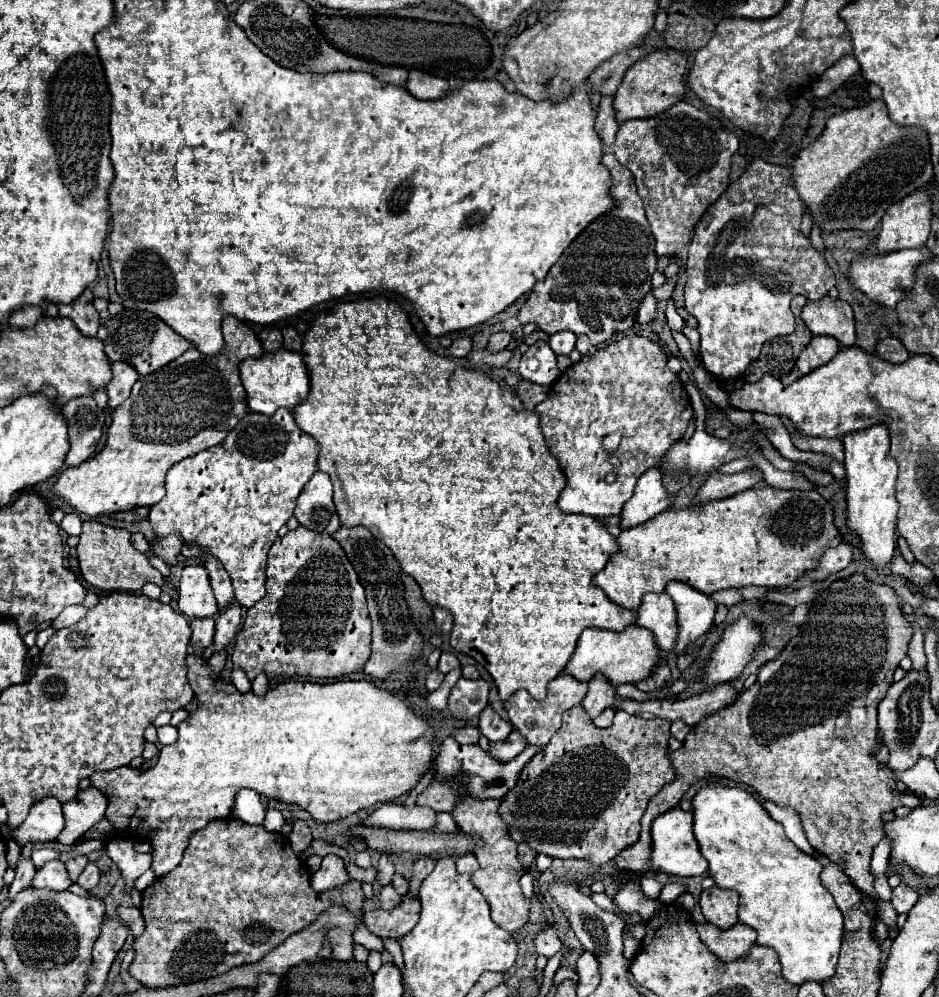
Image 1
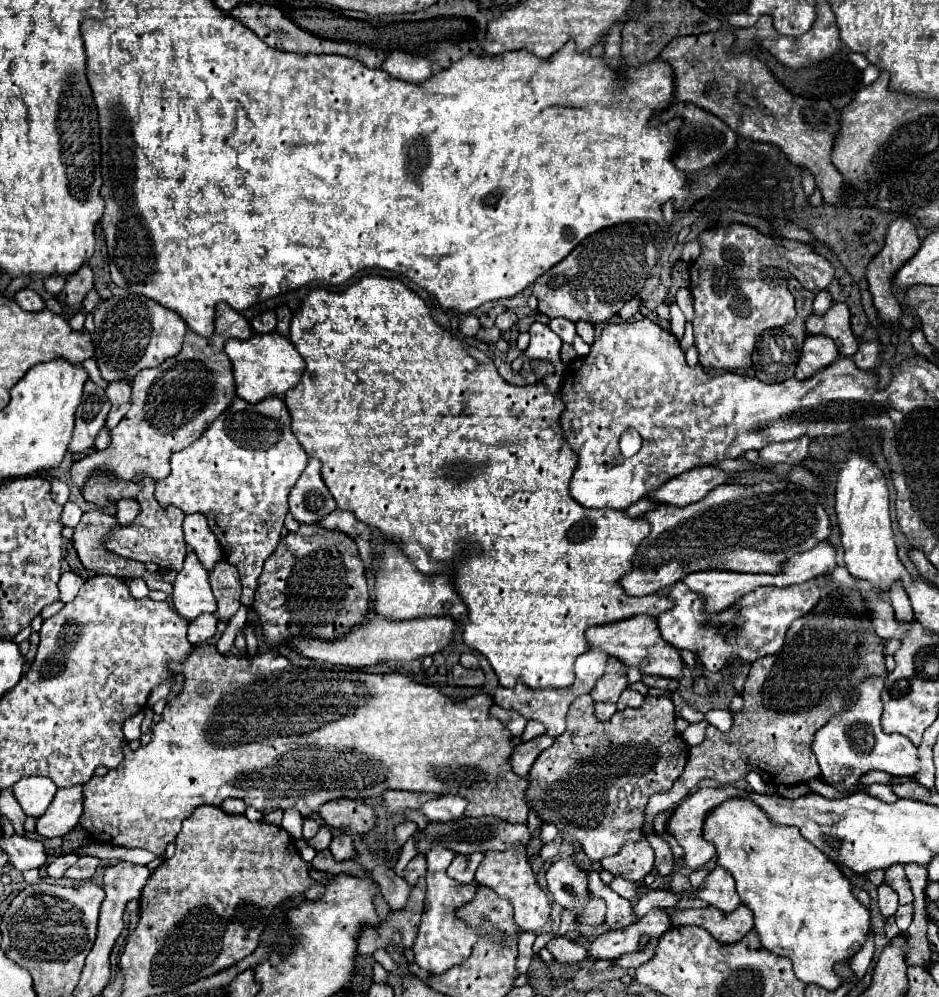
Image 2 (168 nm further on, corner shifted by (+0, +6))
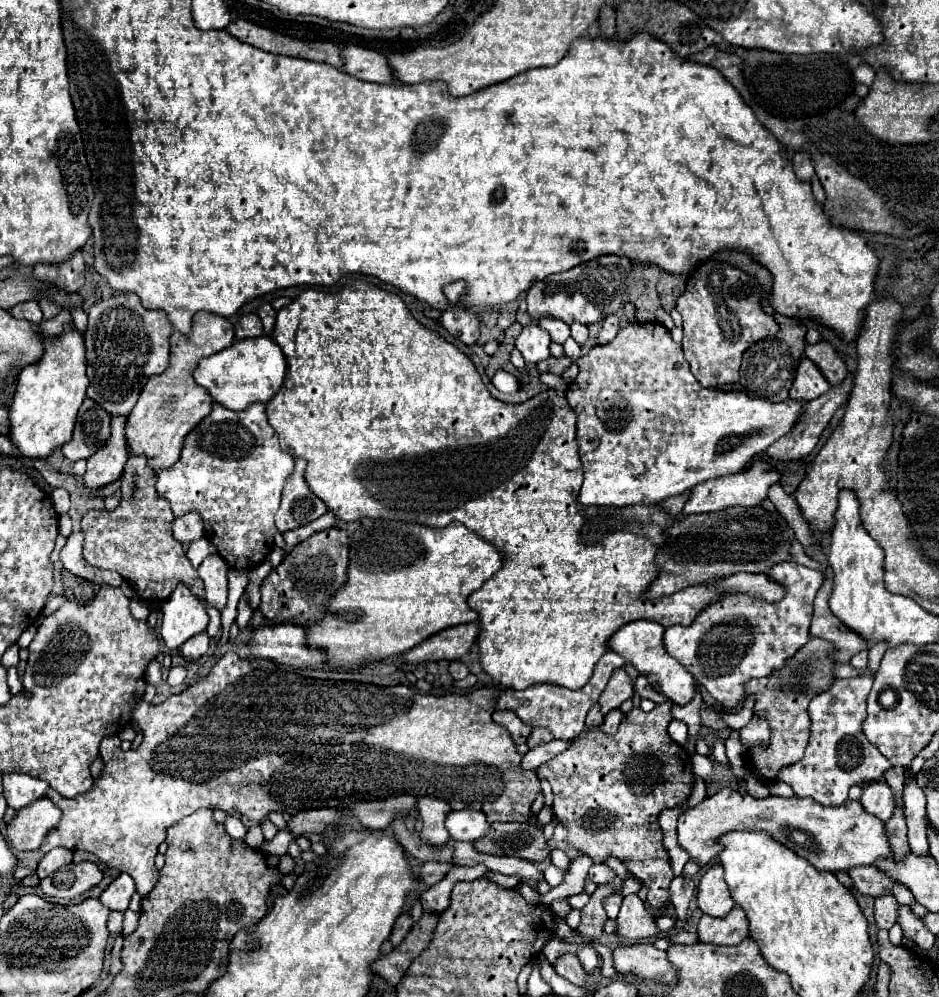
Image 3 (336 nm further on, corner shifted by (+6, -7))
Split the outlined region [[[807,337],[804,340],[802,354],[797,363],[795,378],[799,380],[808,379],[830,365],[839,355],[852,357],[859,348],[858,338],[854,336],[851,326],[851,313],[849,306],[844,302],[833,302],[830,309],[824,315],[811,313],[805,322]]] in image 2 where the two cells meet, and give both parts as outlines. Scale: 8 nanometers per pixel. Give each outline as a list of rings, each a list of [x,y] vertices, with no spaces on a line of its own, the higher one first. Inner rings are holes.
[[[833,302],[824,315],[811,313],[805,327],[807,334],[833,340],[838,346],[839,355],[852,357],[858,351],[859,342],[852,332],[850,309],[844,302]]]
[[[807,334],[797,363],[795,378],[808,379],[839,357],[838,346],[826,336]]]

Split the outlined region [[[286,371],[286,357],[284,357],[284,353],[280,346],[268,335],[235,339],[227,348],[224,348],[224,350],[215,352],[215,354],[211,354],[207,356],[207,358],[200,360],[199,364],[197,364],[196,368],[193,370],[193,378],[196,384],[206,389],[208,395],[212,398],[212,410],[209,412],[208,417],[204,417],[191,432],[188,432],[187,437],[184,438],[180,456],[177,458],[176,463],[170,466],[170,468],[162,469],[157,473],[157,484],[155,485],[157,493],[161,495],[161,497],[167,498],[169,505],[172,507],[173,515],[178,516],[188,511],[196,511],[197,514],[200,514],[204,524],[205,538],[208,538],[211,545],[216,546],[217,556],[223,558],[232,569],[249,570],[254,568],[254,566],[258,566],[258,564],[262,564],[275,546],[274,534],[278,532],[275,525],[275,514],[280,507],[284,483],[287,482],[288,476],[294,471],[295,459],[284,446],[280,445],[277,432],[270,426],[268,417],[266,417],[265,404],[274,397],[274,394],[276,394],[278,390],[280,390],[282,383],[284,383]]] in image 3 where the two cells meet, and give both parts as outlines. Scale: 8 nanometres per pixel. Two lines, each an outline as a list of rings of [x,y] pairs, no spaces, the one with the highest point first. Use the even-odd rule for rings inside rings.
[[[268,335],[235,339],[227,348],[200,360],[193,370],[196,384],[206,389],[213,402],[232,411],[247,409],[255,402],[264,405],[280,390],[286,376],[286,357]]]
[[[213,402],[208,417],[204,417],[184,438],[176,463],[157,473],[155,487],[158,495],[167,498],[173,515],[188,511],[200,514],[205,538],[216,546],[217,556],[223,558],[230,568],[249,570],[262,564],[275,546],[274,534],[278,532],[275,514],[280,507],[284,483],[294,471],[294,460],[286,448],[280,445],[277,432],[268,422],[263,403],[255,402],[245,410],[232,411]]]

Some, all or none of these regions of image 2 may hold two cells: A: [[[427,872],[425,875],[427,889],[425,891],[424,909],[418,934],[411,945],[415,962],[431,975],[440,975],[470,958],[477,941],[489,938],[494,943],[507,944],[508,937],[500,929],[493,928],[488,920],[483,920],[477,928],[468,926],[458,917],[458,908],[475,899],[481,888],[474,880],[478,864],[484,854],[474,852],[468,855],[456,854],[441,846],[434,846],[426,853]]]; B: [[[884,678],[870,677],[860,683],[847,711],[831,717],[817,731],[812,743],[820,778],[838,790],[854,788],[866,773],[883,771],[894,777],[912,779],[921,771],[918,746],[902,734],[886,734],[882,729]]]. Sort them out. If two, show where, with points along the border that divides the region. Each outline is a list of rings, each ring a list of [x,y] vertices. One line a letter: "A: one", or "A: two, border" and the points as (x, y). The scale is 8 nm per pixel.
A: two, border (456, 854), (448, 865), (446, 873), (455, 880), (472, 881)
B: one

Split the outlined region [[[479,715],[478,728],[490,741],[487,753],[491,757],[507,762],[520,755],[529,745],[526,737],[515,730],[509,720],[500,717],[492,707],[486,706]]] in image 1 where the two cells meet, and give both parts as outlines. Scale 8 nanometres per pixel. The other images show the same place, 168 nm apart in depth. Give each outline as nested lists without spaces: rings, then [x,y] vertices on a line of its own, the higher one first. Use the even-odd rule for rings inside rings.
[[[486,706],[479,715],[478,728],[481,734],[487,737],[490,742],[502,742],[507,739],[511,731],[515,730],[509,720],[500,717],[492,707]]]
[[[513,730],[504,741],[497,743],[490,742],[487,753],[491,757],[498,759],[498,761],[507,762],[520,755],[528,745],[529,743],[526,737],[520,731]]]

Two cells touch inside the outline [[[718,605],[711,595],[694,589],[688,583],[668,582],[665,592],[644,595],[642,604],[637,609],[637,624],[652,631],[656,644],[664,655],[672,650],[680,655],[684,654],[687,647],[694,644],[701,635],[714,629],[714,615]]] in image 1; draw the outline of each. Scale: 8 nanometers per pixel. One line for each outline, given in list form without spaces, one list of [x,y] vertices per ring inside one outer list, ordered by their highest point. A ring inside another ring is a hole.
[[[668,582],[665,593],[674,600],[678,617],[678,640],[673,651],[678,655],[684,654],[696,639],[714,629],[714,615],[719,604],[711,595],[694,589],[688,583]]]
[[[646,593],[637,609],[639,627],[652,631],[658,648],[670,653],[678,640],[678,617],[674,600],[668,593]]]

